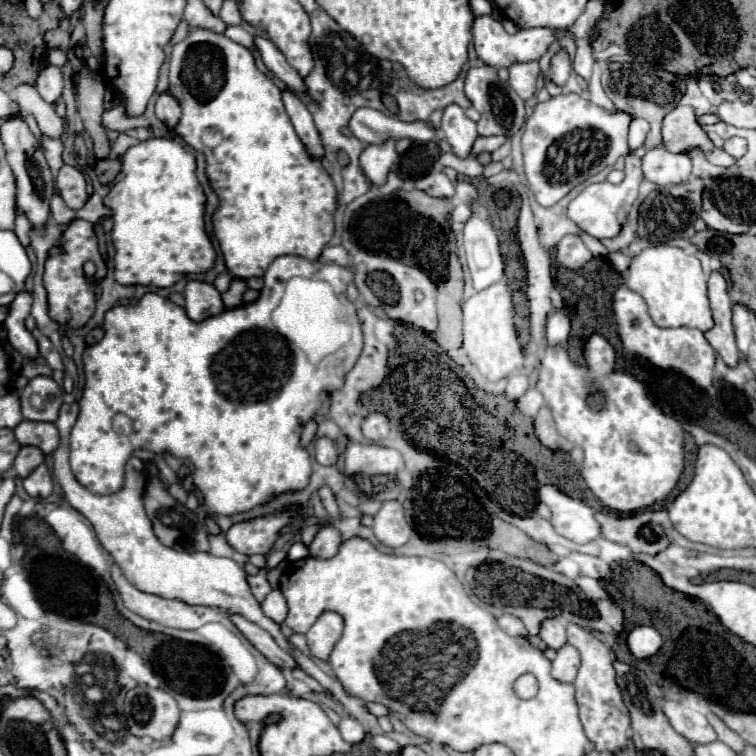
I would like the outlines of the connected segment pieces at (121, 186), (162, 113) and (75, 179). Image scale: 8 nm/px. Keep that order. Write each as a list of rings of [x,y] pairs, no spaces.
[[[151,138],[151,140],[145,140],[145,142],[139,142],[137,146],[131,146],[125,156],[123,156],[123,180],[115,182],[109,190],[109,194],[103,198],[103,204],[111,210],[113,214],[113,230],[111,230],[111,240],[113,240],[113,246],[117,250],[115,254],[115,280],[123,286],[155,286],[155,288],[169,288],[173,284],[177,284],[185,274],[195,274],[195,272],[209,272],[213,270],[215,266],[215,250],[213,250],[213,244],[205,232],[205,192],[197,180],[197,174],[195,174],[195,156],[177,140],[171,140],[171,138]]]
[[[161,92],[155,102],[155,114],[169,128],[175,128],[175,124],[181,118],[181,106],[177,104],[177,98],[171,92]]]
[[[63,166],[57,176],[57,192],[69,208],[79,210],[87,200],[87,184],[83,174],[73,166]]]

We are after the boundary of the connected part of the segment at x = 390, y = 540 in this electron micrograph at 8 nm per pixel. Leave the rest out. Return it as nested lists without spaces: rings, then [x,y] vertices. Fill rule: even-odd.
[[[383,502],[381,510],[375,514],[373,532],[377,540],[387,548],[399,548],[409,540],[411,526],[407,524],[399,502]]]

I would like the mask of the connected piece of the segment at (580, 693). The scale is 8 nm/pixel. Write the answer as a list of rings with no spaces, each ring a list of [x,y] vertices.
[[[569,624],[567,642],[573,644],[581,654],[581,668],[573,686],[575,686],[575,700],[579,704],[579,716],[581,716],[585,734],[593,742],[597,752],[617,754],[625,750],[629,742],[629,710],[621,700],[621,690],[615,680],[613,654],[591,632],[583,630],[577,624]]]

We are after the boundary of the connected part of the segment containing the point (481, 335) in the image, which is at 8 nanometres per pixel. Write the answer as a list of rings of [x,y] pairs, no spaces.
[[[497,282],[463,302],[463,348],[469,360],[481,372],[493,372],[493,374],[483,374],[489,380],[499,380],[523,366],[523,354],[513,326],[511,292],[505,282]]]

